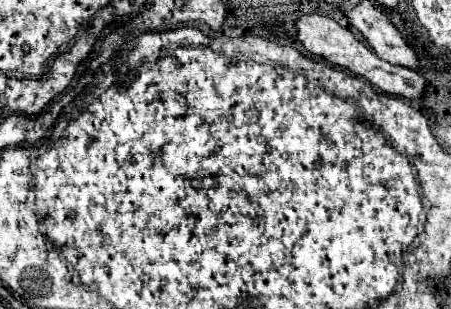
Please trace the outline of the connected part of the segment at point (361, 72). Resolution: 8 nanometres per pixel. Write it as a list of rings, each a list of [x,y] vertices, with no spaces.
[[[302,16],[296,26],[298,26],[298,38],[300,38],[300,42],[304,44],[304,48],[308,52],[312,52],[316,56],[322,56],[322,58],[326,58],[328,62],[332,62],[336,66],[348,68],[350,72],[354,72],[358,76],[364,76],[368,82],[372,82],[376,88],[380,88],[386,94],[402,96],[402,98],[408,98],[412,102],[422,102],[422,96],[424,96],[424,90],[426,90],[426,80],[420,72],[404,68],[404,66],[394,66],[394,64],[388,64],[388,62],[380,60],[368,46],[364,46],[360,40],[356,40],[350,30],[342,28],[332,18]]]

